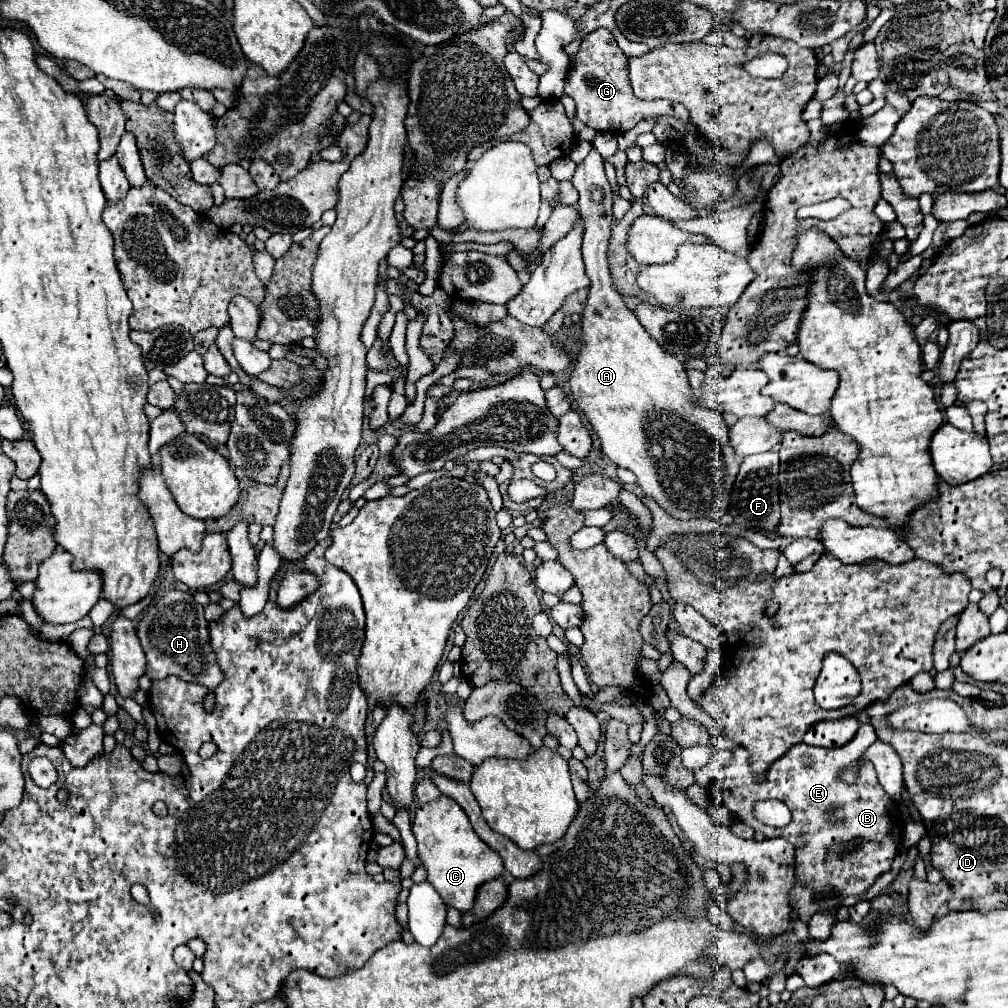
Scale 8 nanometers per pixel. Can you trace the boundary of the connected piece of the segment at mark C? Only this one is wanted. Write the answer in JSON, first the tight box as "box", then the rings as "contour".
{"box":[411,795,503,913],"contour":[[[445,795],[417,807],[411,831],[417,841],[419,861],[427,869],[427,881],[437,889],[447,907],[455,907],[461,913],[469,911],[477,889],[503,873],[501,857],[477,837],[465,811]]]}

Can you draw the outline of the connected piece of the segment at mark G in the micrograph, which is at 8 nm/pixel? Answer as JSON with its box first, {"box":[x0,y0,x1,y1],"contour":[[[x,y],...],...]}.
{"box":[565,29,697,135],"contour":[[[597,29],[583,39],[579,53],[573,59],[573,65],[567,73],[565,93],[575,101],[577,119],[581,119],[587,127],[593,127],[595,131],[609,131],[621,135],[633,129],[641,119],[671,115],[685,125],[687,133],[697,133],[697,127],[693,127],[693,121],[689,119],[689,111],[681,103],[665,101],[665,99],[641,101],[633,95],[629,75],[627,75],[627,57],[619,49],[609,29]]]}

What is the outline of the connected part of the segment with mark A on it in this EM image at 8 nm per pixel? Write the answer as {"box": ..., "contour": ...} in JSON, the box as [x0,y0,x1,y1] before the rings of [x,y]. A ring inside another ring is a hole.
{"box":[569,149,739,519],"contour":[[[591,149],[585,161],[577,165],[571,183],[579,191],[579,211],[585,227],[583,261],[591,279],[583,313],[583,345],[569,379],[571,393],[599,435],[605,455],[617,467],[633,471],[643,493],[651,495],[659,507],[675,519],[719,519],[729,509],[729,495],[739,471],[739,461],[729,443],[729,427],[723,415],[695,403],[683,363],[655,343],[613,285],[607,265],[607,243],[613,223],[613,191],[605,177],[603,157],[597,149]]]}

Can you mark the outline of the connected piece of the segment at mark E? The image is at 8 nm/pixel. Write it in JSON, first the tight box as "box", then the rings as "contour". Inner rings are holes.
{"box":[723,723,897,923],"contour":[[[865,723],[859,727],[857,735],[845,745],[845,747],[837,747],[837,749],[827,749],[827,747],[813,747],[813,745],[805,745],[805,743],[799,743],[795,747],[791,747],[787,751],[787,755],[783,755],[781,759],[777,759],[777,763],[771,765],[767,777],[763,783],[757,783],[753,779],[753,773],[751,773],[751,763],[749,763],[749,753],[743,749],[743,747],[733,747],[731,753],[731,763],[725,765],[725,779],[723,779],[723,803],[725,807],[743,823],[751,825],[753,829],[757,831],[763,831],[767,837],[777,837],[781,835],[783,839],[789,839],[789,843],[793,843],[795,847],[795,873],[799,879],[803,879],[809,887],[795,887],[789,895],[791,899],[791,905],[799,911],[799,919],[803,923],[809,923],[809,919],[815,915],[815,911],[829,911],[829,909],[837,909],[843,905],[839,899],[827,899],[827,901],[821,901],[821,903],[815,903],[813,899],[813,891],[821,891],[823,887],[831,891],[835,891],[835,895],[841,895],[841,897],[847,897],[847,895],[861,895],[865,893],[883,873],[887,873],[891,869],[891,863],[897,855],[897,841],[895,839],[839,839],[839,829],[843,827],[841,823],[845,821],[845,815],[843,815],[843,809],[841,805],[845,805],[843,801],[843,795],[839,795],[841,791],[841,769],[845,765],[855,765],[859,763],[859,775],[875,775],[875,769],[873,765],[863,759],[865,751],[869,749],[869,745],[873,745],[877,741],[877,735],[875,735],[875,729],[871,723]],[[765,799],[777,799],[777,801],[783,801],[789,809],[791,809],[791,823],[785,825],[783,829],[773,829],[773,827],[767,827],[763,825],[761,821],[757,821],[753,817],[753,803],[755,801],[765,801]]]}

